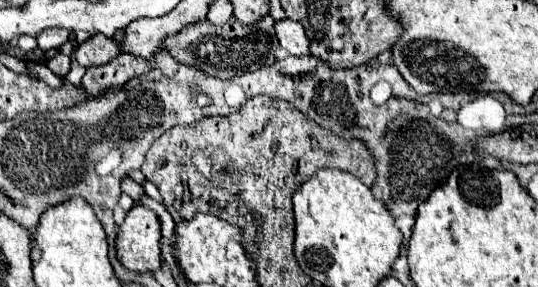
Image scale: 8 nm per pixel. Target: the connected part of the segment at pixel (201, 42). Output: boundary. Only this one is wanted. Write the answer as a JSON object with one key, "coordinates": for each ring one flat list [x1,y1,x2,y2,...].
{"coordinates":[[262,16,256,20,256,26,244,26,238,20,228,20,222,26,210,24,210,20,194,22,182,28,178,34,168,36,162,44,164,50,170,52,174,60,180,64,192,66,208,76,228,80,240,76,244,72,254,72,262,66,270,66,276,62,276,50,280,48,278,36,274,32,272,16]]}

